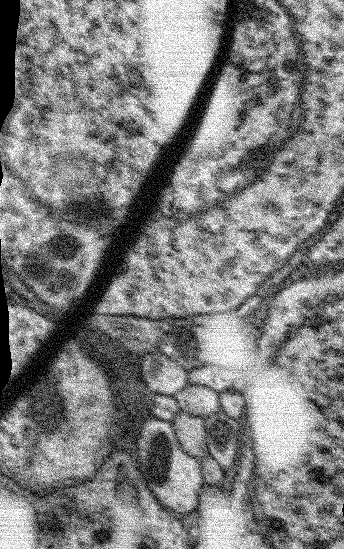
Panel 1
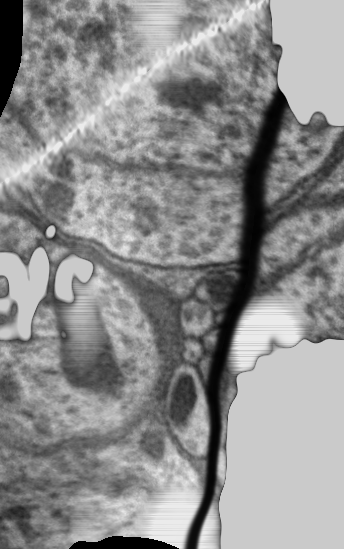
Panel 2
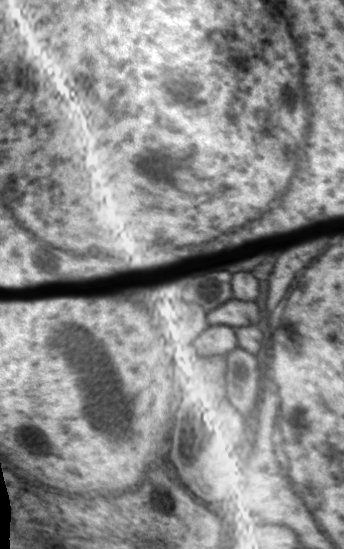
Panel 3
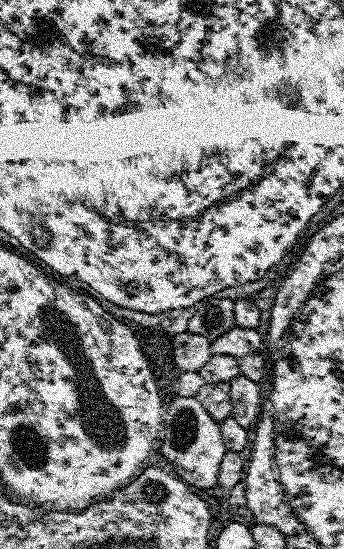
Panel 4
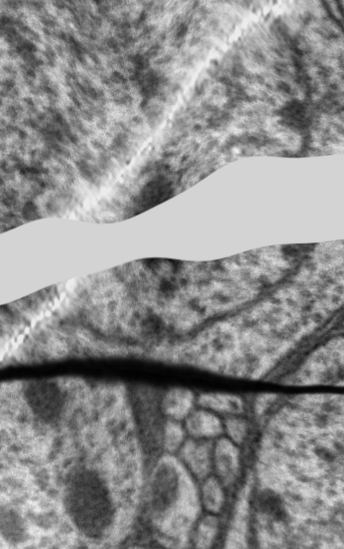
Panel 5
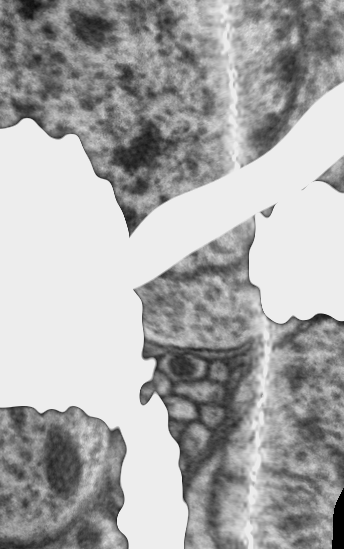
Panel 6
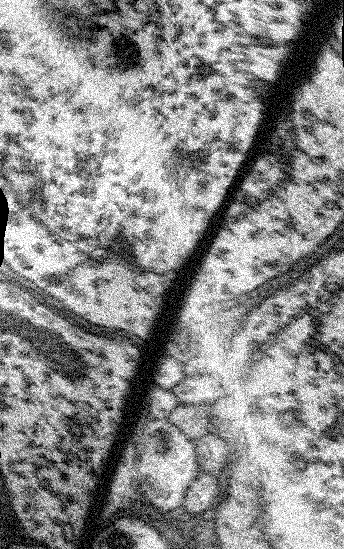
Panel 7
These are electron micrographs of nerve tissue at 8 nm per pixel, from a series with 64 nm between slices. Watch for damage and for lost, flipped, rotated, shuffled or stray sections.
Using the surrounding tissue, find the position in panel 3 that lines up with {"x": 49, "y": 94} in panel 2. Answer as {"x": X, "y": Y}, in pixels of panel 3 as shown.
{"x": 33, "y": 173}

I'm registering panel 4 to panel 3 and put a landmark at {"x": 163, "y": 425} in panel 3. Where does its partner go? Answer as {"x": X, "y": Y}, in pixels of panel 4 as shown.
{"x": 153, "y": 428}

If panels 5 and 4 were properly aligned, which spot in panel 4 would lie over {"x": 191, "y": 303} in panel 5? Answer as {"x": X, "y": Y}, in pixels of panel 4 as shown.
{"x": 195, "y": 191}

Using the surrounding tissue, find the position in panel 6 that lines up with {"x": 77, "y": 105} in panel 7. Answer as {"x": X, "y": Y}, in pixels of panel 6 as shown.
{"x": 14, "y": 58}

